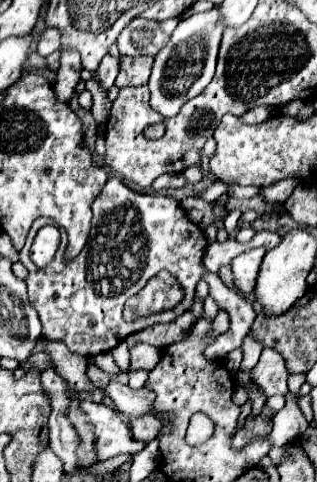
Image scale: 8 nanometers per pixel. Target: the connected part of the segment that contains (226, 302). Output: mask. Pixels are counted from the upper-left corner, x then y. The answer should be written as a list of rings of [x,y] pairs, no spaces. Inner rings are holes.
[[[110,178],[102,188],[102,192],[98,194],[98,198],[94,200],[92,210],[94,218],[86,248],[72,262],[64,264],[58,256],[56,262],[50,262],[50,266],[46,266],[46,270],[38,270],[30,260],[30,246],[34,242],[36,232],[46,224],[56,224],[50,218],[38,218],[32,224],[26,244],[20,250],[20,262],[30,272],[26,280],[28,298],[40,314],[42,336],[46,340],[64,342],[72,352],[86,358],[110,352],[126,336],[150,328],[154,324],[172,322],[186,310],[190,310],[194,302],[196,284],[204,276],[204,280],[210,286],[210,296],[216,300],[218,308],[226,310],[230,316],[230,328],[219,335],[205,350],[218,352],[216,360],[224,360],[228,352],[232,352],[242,344],[244,336],[248,334],[256,318],[256,312],[248,300],[238,296],[216,274],[204,268],[204,250],[208,246],[206,234],[198,224],[194,224],[188,218],[186,210],[180,206],[178,200],[164,194],[134,192],[126,184],[122,184],[122,180]],[[160,270],[172,272],[182,284],[186,292],[182,304],[178,304],[174,310],[140,318],[132,324],[124,322],[122,318],[124,302],[130,296],[138,294],[140,288],[144,288],[146,282],[154,278]]]

